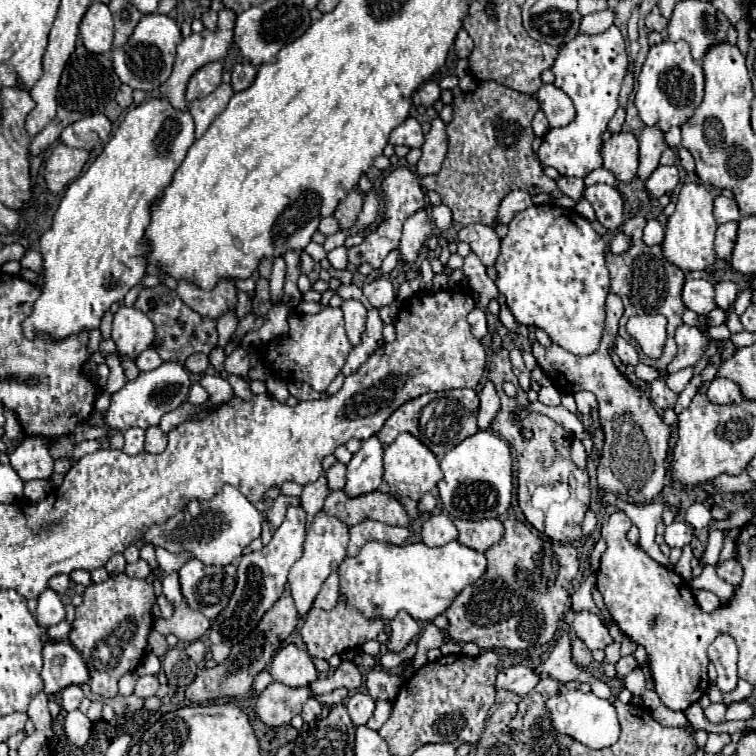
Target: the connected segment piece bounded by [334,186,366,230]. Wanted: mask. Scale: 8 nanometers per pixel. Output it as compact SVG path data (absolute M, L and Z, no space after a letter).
M354 186L354 188L346 194L346 198L340 200L340 204L338 204L336 212L334 212L334 218L336 218L338 224L340 224L340 230L350 230L350 228L356 224L358 214L360 214L362 204L364 204L364 196L366 196L366 194L364 194L358 186Z

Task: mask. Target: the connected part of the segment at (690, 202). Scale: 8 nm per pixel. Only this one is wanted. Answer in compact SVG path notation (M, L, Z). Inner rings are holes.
M686 182L680 190L676 210L668 218L666 236L662 242L662 252L666 260L676 264L678 268L686 270L704 270L714 264L714 232L716 232L716 220L712 216L712 202L714 196L700 184L700 182Z

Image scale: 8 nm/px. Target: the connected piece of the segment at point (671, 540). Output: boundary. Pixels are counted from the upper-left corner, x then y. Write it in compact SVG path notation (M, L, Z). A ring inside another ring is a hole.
M672 522L670 526L666 526L664 530L664 540L670 548L682 548L686 544L690 544L692 540L692 528L686 522Z

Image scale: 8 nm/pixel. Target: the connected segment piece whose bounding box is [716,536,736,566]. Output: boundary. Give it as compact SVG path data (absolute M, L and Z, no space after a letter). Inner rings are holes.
M726 536L724 538L724 545L720 553L719 561L716 564L716 566L725 560L733 559L735 556L735 550L736 550L736 542L730 539L728 536Z

